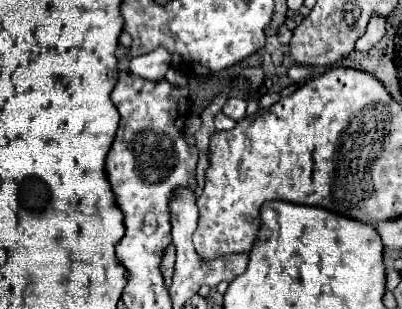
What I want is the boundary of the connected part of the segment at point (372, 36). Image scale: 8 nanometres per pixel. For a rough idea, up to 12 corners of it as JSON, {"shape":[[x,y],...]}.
{"shape":[[373,16],[355,50],[373,48],[385,34],[385,20]]}

